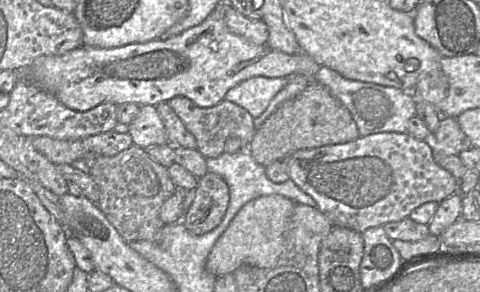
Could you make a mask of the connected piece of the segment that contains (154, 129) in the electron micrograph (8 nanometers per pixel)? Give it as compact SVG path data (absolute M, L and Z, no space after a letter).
M142 105L138 116L129 124L133 143L147 149L168 143L165 126L154 105Z

